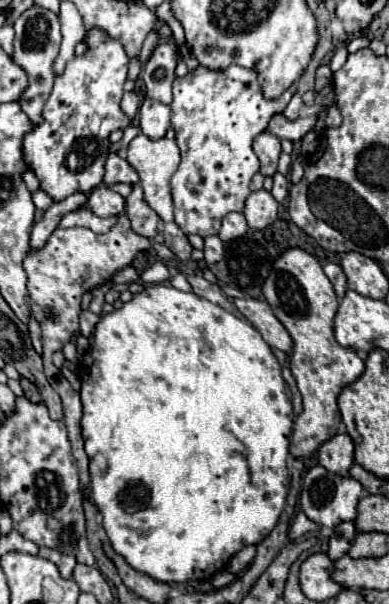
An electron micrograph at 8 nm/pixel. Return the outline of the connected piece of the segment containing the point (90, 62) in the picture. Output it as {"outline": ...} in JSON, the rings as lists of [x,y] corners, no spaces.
{"outline":[[[92,27],[86,31],[84,37],[86,43],[86,53],[80,57],[74,57],[62,75],[56,77],[54,89],[46,101],[46,107],[42,111],[44,123],[34,125],[34,131],[30,131],[24,137],[24,157],[28,165],[34,169],[36,177],[42,181],[42,191],[46,191],[54,201],[62,201],[68,195],[82,191],[88,193],[94,187],[102,185],[102,171],[110,147],[110,133],[116,129],[128,127],[132,121],[130,117],[122,111],[120,99],[124,93],[124,83],[128,75],[128,55],[118,39],[110,39],[102,29]]]}

